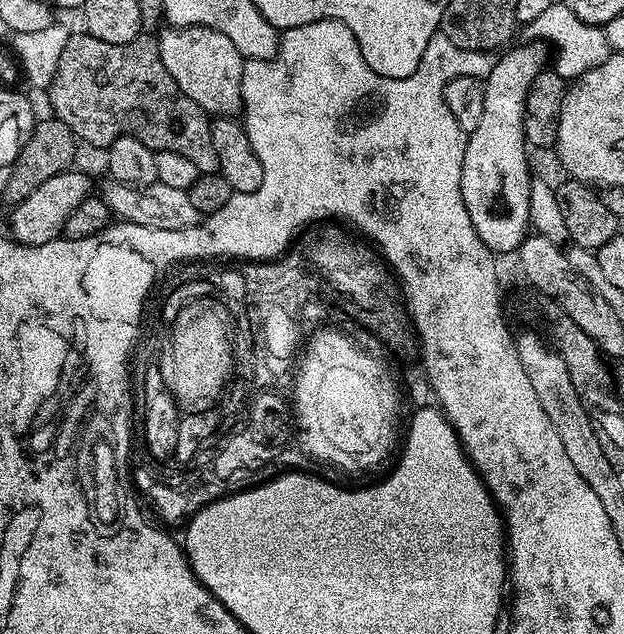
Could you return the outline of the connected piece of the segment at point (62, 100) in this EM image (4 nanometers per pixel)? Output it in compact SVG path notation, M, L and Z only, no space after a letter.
M72 33L68 37L68 45L64 45L64 53L60 53L56 77L48 88L50 107L54 110L51 112L60 121L64 121L64 125L72 129L75 140L83 144L91 143L94 147L106 149L112 141L116 141L116 137L131 135L144 141L144 145L155 152L181 153L188 157L188 161L192 161L192 165L196 165L201 174L215 174L218 162L210 132L211 116L202 111L196 101L189 99L178 88L176 81L172 81L168 69L164 69L160 61L157 42L153 38L146 38L139 37L125 45L112 45L85 33Z

